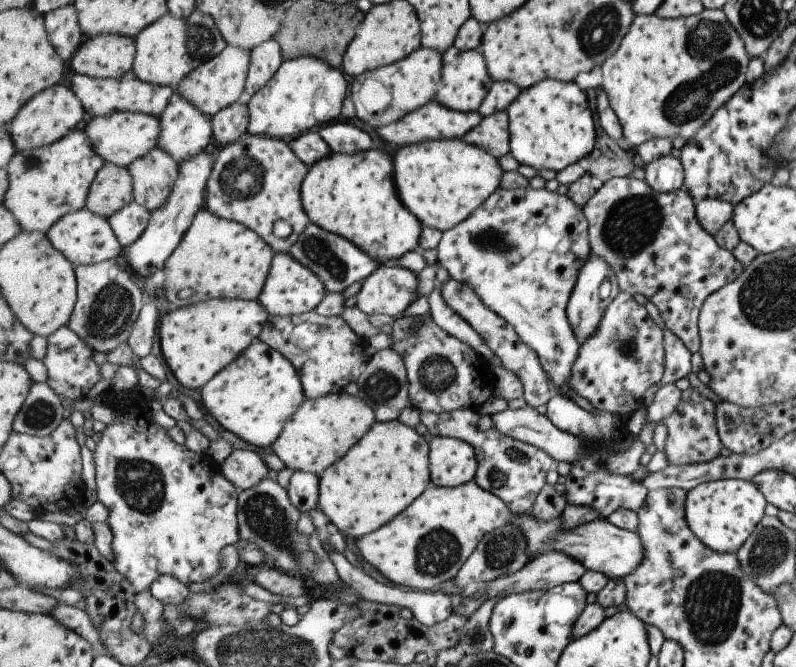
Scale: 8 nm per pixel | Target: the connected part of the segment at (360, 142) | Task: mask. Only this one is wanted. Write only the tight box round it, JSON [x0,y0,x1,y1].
[319,120,373,155]

